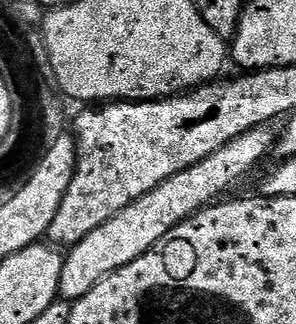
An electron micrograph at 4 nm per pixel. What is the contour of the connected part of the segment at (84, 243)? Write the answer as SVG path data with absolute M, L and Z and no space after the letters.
M267 126L256 127L240 135L198 165L170 177L162 185L150 189L150 193L138 197L138 201L126 205L126 209L110 217L110 221L98 225L94 233L86 233L86 237L82 237L82 241L74 244L64 255L59 298L75 301L86 297L86 293L90 293L90 289L94 289L98 281L122 269L122 265L130 265L130 261L142 257L142 253L146 253L158 240L166 237L170 229L174 229L197 211L203 211L213 201L219 200L223 196L220 194L227 187L238 182L270 155L274 147L274 135L268 130Z

